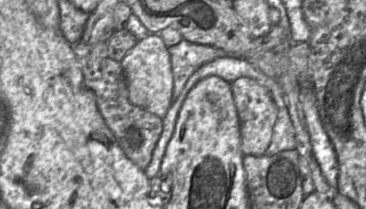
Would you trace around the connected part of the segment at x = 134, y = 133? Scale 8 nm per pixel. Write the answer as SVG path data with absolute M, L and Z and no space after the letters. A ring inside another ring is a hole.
M79 41L72 46L81 66L84 85L94 94L98 110L106 125L125 155L144 171L151 161L152 152L162 132L162 118L130 102L123 69L119 62L109 57L107 42L88 45Z

